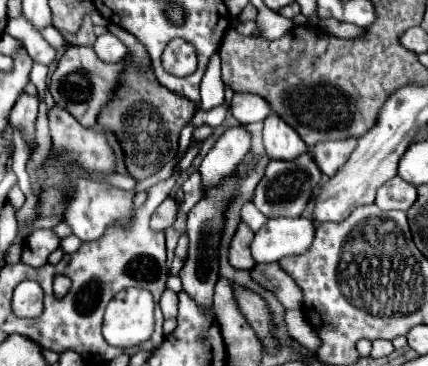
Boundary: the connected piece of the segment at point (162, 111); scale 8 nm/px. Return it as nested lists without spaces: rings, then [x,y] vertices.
[[[116,27],[116,37],[128,45],[130,61],[120,75],[114,101],[104,105],[102,113],[98,113],[98,125],[118,137],[128,173],[134,181],[140,181],[144,175],[142,169],[162,169],[176,157],[180,131],[196,113],[196,103],[158,83],[146,47],[132,33]]]

